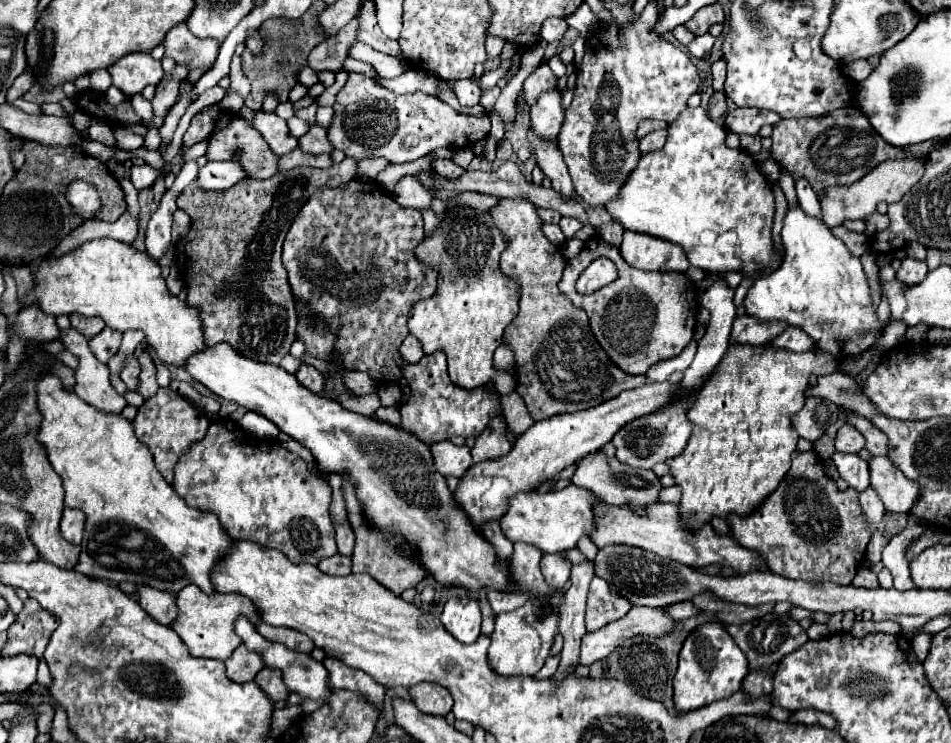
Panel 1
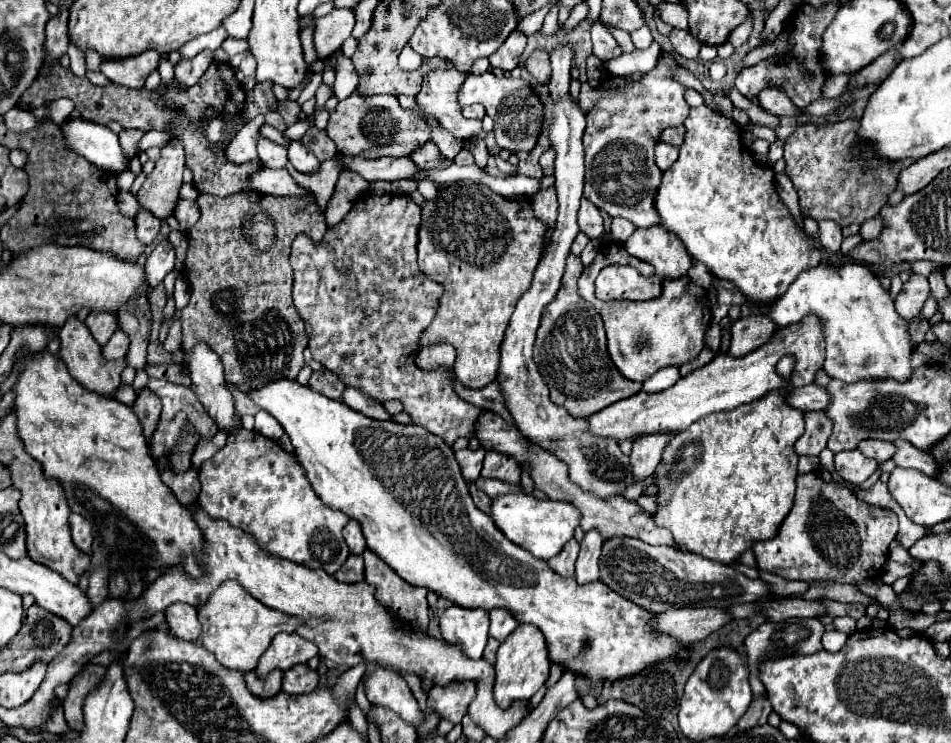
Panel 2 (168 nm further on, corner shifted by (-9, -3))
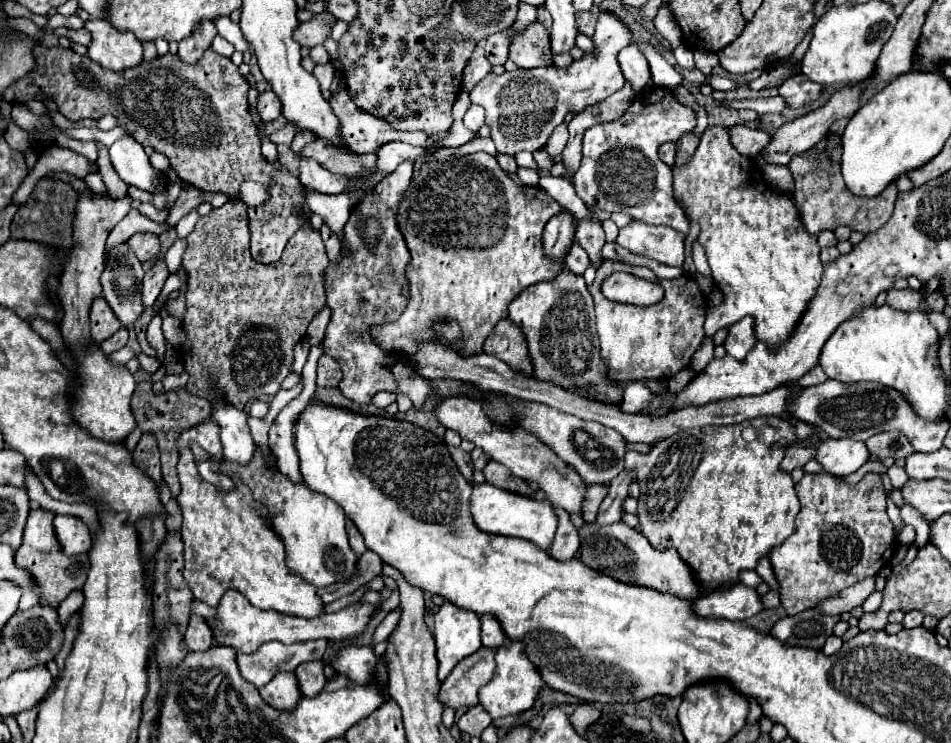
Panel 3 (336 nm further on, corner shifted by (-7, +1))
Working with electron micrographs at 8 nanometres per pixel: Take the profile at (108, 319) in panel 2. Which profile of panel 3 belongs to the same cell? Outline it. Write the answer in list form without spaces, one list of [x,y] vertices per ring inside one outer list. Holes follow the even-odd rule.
[[[102,296],[92,302],[90,328],[92,328],[92,340],[96,344],[102,344],[106,338],[110,338],[120,328],[116,314],[112,314],[112,308],[104,302]]]

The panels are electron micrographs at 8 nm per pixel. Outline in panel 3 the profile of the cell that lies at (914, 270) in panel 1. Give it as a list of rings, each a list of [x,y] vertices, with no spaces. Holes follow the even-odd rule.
[[[904,288],[904,290],[888,290],[886,302],[896,308],[896,310],[904,310],[904,312],[912,312],[916,308],[920,308],[924,300],[924,290],[912,290],[912,288]]]

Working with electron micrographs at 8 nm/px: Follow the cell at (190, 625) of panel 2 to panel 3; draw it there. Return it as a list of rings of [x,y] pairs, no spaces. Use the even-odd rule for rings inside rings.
[[[190,614],[190,624],[184,634],[186,646],[190,650],[208,650],[212,646],[212,630],[202,616]]]

